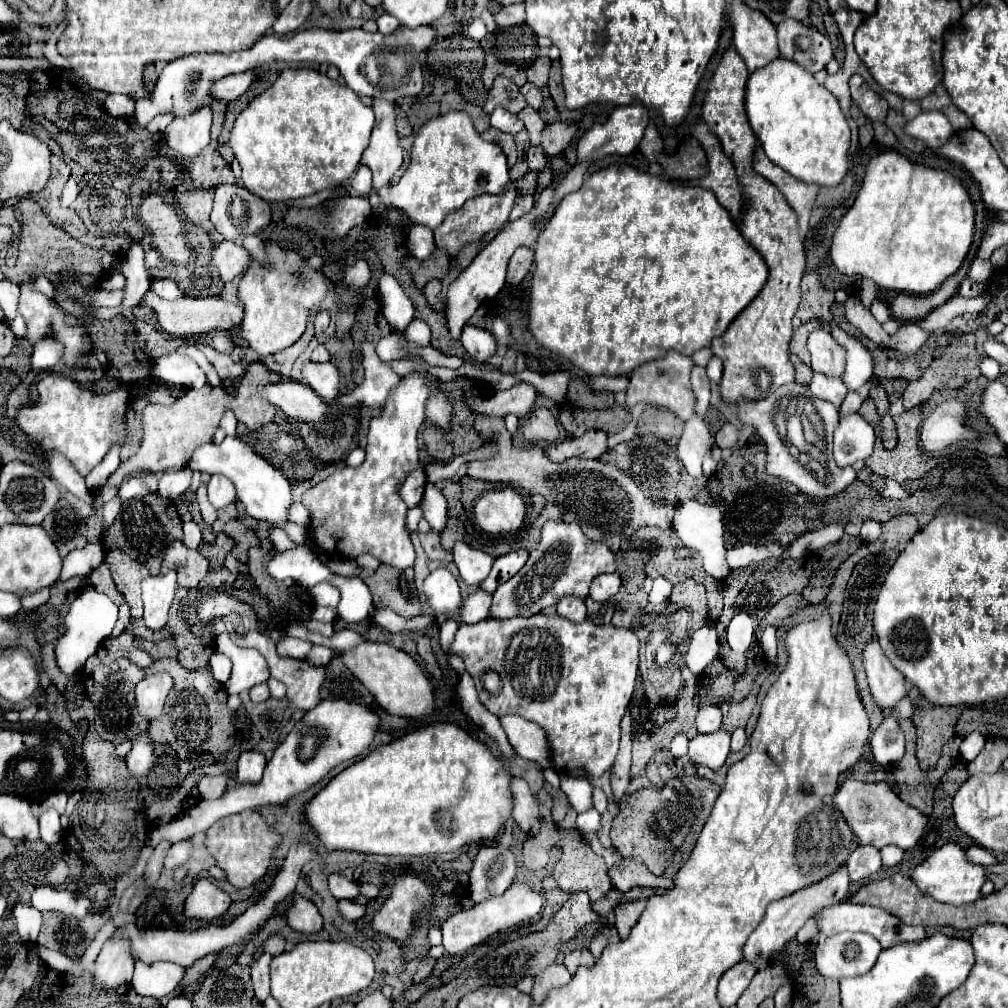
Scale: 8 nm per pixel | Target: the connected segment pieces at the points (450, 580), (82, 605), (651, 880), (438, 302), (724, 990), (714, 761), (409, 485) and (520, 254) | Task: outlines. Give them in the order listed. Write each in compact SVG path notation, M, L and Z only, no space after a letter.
M434 570L424 578L422 592L426 594L426 604L436 618L458 618L462 608L462 596L458 580L448 570Z
M86 586L82 594L72 602L68 616L64 618L64 636L56 646L56 662L64 674L82 670L84 662L96 652L100 642L108 638L118 620L118 606L102 592L96 592L92 586Z
M620 860L616 866L610 868L608 876L614 882L614 888L618 888L620 892L628 892L634 886L648 886L648 888L660 888L660 890L662 888L668 890L674 886L674 880L652 874L638 860Z
M430 280L424 286L424 296L428 304L432 304L436 310L444 310L444 298L442 298L442 284L440 280Z
M738 962L730 970L726 970L718 982L718 1000L722 1006L734 1006L742 992L748 988L756 968L750 962Z
M716 730L712 734L696 734L688 744L688 758L694 764L718 770L730 752L730 734Z
M418 468L418 470L414 470L414 472L406 478L406 482L404 482L402 490L400 490L400 496L402 496L402 500L408 504L408 508L418 506L418 502L422 500L424 488L426 488L426 474L424 474L422 468Z
M518 248L508 264L508 276L506 276L506 284L520 284L522 278L530 272L534 262L534 252L532 248Z

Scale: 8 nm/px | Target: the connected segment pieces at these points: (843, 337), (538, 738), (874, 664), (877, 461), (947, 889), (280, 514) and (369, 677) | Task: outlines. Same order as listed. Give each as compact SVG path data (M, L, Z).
M840 326L832 328L832 336L848 352L848 356L846 356L846 372L842 374L842 378L844 378L844 382L846 382L846 386L850 390L858 390L874 374L872 372L872 356L870 356L870 352L858 340L854 340L850 334L846 334Z
M502 716L500 724L518 756L526 760L534 760L542 768L550 768L546 736L538 724L522 716Z
M876 638L864 650L864 670L874 702L882 710L896 708L896 704L906 696L906 680L896 668L892 668Z
M916 408L914 414L910 414L910 410L902 412L893 417L898 442L894 450L886 450L886 448L880 448L880 442L878 442L878 448L874 448L872 456L864 460L866 468L870 468L872 472L876 474L882 474L882 476L888 476L892 480L898 480L898 482L904 482L904 480L912 480L912 478L922 478L928 470L932 470L938 460L934 456L928 456L926 452L922 452L922 444L920 444L920 428L922 428L922 408Z
M948 842L914 868L912 880L918 884L922 894L932 896L938 902L960 906L980 898L980 888L986 882L986 868L982 864L970 862L966 856L966 848L962 848L960 844Z
M226 436L220 444L206 444L198 448L192 454L192 460L188 462L188 468L194 472L206 472L206 474L222 474L230 478L236 486L236 496L246 508L246 514L256 520L266 520L272 526L286 522L286 508L292 504L290 496L290 484L288 478L276 470L272 464L268 464L260 454L254 452L254 448L246 442L242 442L236 436Z
M364 642L352 652L340 654L348 670L374 694L376 702L394 716L402 718L414 718L422 720L430 716L436 708L434 688L430 684L428 674L418 666L418 662L408 656L406 652L390 646L390 644L378 644L378 642Z

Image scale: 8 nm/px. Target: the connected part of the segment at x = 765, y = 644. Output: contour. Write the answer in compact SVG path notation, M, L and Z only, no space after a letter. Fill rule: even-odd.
M768 626L768 628L762 632L760 648L762 648L762 652L764 652L768 658L774 658L774 656L776 656L776 650L778 650L778 642L776 642L776 628Z

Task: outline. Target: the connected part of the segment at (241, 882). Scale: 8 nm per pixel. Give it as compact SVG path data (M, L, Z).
M254 810L226 816L226 818L218 820L214 826L210 826L206 832L206 844L212 852L212 856L216 858L218 866L226 872L228 882L236 888L252 886L256 880L260 880L266 874L272 848L276 848L278 842L280 842L278 834L274 830L268 830L266 822Z

